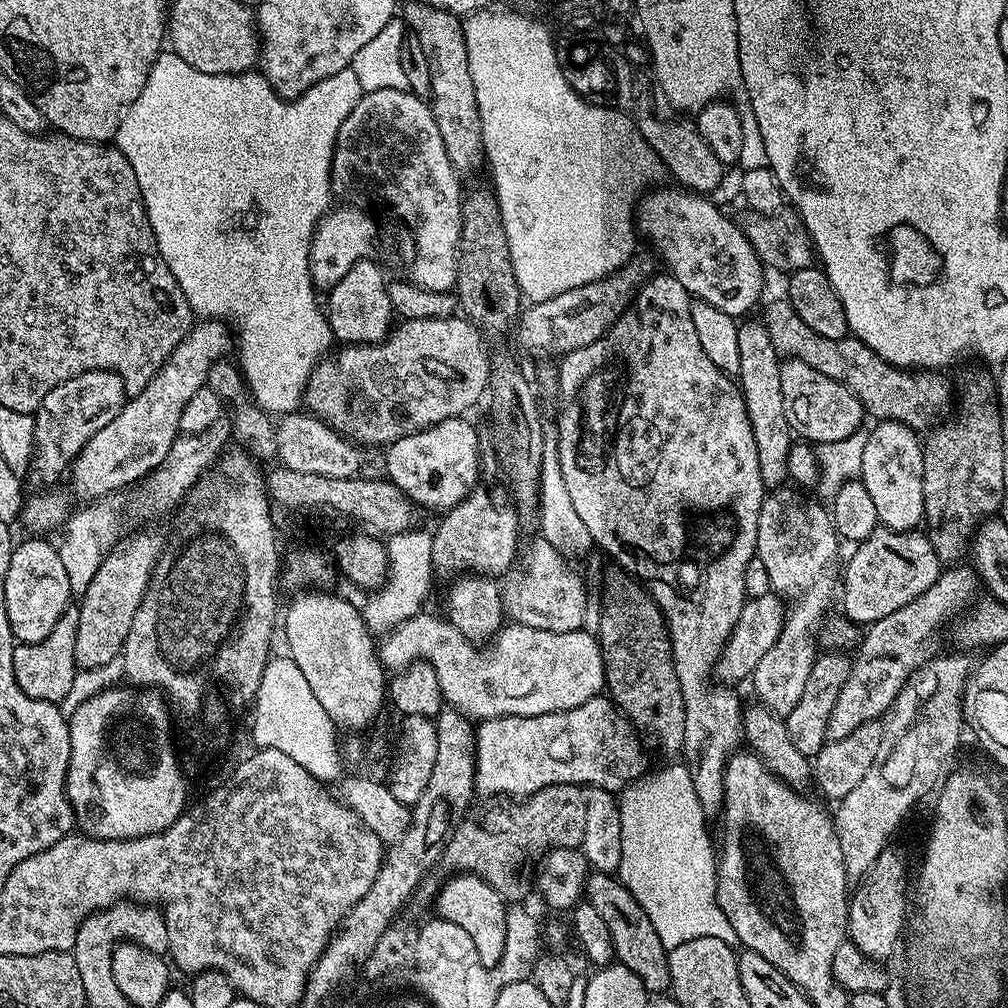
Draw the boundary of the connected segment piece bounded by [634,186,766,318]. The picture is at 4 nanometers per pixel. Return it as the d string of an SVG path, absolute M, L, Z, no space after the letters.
M680 186L673 187L657 187L652 190L657 190L657 192L649 191L639 201L634 213L635 231L639 235L641 232L642 235L649 236L656 243L657 250L655 249L655 251L658 253L663 267L665 264L668 267L665 269L674 278L678 278L678 282L682 282L682 286L686 286L689 296L710 302L710 306L718 306L718 310L722 310L725 314L737 318L745 317L748 314L746 312L760 300L760 291L764 288L765 265L761 264L759 258L756 257L756 252L745 238L739 223L735 219L731 220L730 217L723 216L708 201L711 199L707 195L689 194Z

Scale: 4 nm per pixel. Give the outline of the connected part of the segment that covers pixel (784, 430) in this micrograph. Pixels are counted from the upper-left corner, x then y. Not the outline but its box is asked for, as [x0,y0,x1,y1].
[738,319,794,490]

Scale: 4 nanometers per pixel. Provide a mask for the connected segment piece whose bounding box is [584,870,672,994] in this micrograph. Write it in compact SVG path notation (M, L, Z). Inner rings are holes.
M592 870L584 884L584 896L587 903L592 904L594 910L598 910L598 914L606 921L619 964L626 966L626 970L632 970L648 993L667 993L672 983L668 965L669 949L662 946L662 938L658 938L654 926L650 926L650 918L646 918L646 910L642 910L634 894L630 894L627 886L620 883L615 875Z

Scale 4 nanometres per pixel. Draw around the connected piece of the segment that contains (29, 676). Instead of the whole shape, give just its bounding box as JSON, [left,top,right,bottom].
[14,606,78,704]

